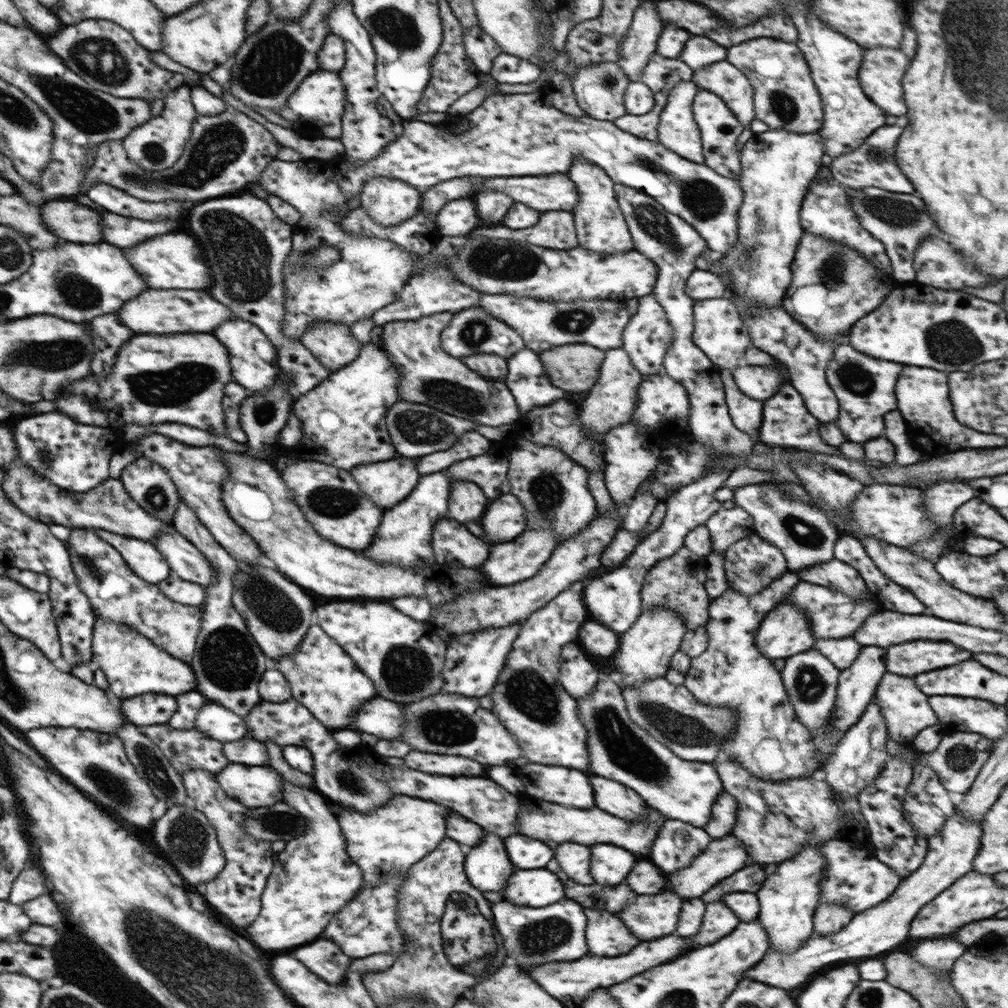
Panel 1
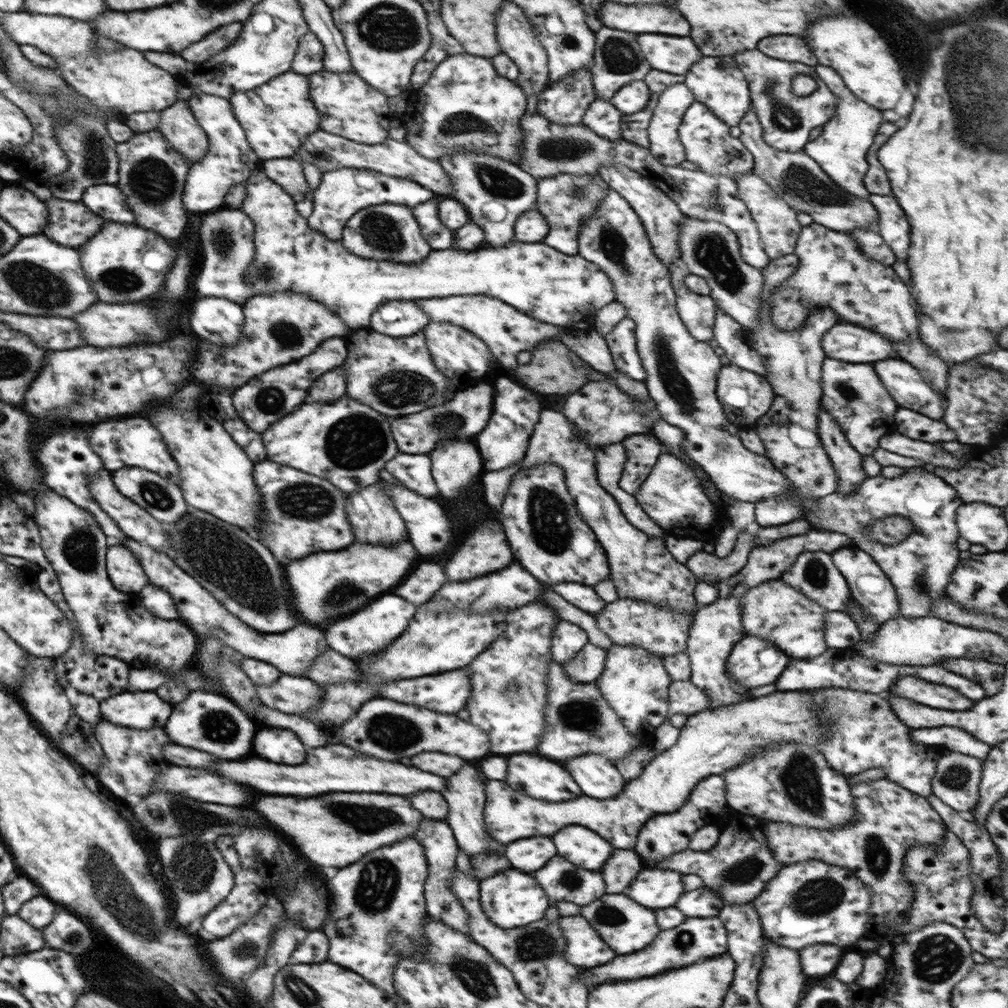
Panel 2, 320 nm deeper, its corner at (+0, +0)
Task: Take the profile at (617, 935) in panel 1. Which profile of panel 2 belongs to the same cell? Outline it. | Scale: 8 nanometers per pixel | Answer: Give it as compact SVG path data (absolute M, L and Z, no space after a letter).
M581 915L561 917L560 929L566 938L566 959L573 966L594 968L610 962L616 956Z

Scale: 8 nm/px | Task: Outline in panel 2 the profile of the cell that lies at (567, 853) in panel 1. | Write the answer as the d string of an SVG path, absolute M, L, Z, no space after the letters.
M554 856L548 866L542 866L534 878L554 903L574 902L584 907L606 894L601 871L582 870L562 856Z

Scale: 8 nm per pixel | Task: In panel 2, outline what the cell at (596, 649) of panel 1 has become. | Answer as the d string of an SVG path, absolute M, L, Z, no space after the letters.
M588 643L576 653L571 662L568 661L566 665L562 666L563 671L574 682L582 684L595 682L604 670L606 657L606 649Z

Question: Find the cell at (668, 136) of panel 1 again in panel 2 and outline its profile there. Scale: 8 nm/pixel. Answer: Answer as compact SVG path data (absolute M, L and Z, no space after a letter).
M683 82L671 84L659 96L647 131L652 156L666 166L680 165L683 160L686 160L684 145L680 142L678 129L682 124L684 113L694 101L692 91Z

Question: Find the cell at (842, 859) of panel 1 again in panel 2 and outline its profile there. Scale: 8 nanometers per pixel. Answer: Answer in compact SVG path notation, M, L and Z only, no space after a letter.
M804 860L782 867L751 904L754 906L754 911L760 914L764 938L770 938L780 946L797 951L819 944L833 944L838 948L846 948L855 944L871 923L868 912L872 906L872 893L846 868L821 860Z

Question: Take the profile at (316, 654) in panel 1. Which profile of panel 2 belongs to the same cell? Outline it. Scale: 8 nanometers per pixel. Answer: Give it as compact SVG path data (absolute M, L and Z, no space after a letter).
M124 537L119 542L114 540L111 543L131 548L132 552L135 552L150 577L150 584L169 591L175 600L179 620L187 622L188 626L191 626L191 629L198 634L211 634L244 656L274 665L284 675L297 677L305 677L307 668L311 667L315 658L328 648L325 631L318 627L312 628L313 625L308 626L302 622L280 634L259 633L237 616L230 614L220 602L216 602L216 597L211 592L204 590L204 586L194 575L188 574L163 551L156 551L150 546L144 546L143 543L136 542L130 537Z

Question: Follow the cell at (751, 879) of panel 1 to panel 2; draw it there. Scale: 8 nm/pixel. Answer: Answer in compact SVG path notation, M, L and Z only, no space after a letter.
M702 887L692 890L690 893L685 892L676 902L675 908L684 914L684 917L691 918L712 918L718 917L720 910L726 906L724 899L716 895L714 891Z

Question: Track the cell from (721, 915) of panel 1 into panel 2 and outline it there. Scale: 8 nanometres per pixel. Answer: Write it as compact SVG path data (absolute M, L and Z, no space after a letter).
M686 917L676 928L671 930L662 930L652 944L648 944L644 950L636 952L636 954L626 954L626 956L616 956L614 964L608 962L604 966L592 968L588 974L584 974L586 984L596 986L596 984L604 984L604 982L620 982L620 980L636 980L636 978L648 978L648 976L656 976L668 972L668 970L676 970L680 967L692 965L692 963L700 963L704 959L710 959L718 955L727 953L728 931L718 917L712 918L691 918Z

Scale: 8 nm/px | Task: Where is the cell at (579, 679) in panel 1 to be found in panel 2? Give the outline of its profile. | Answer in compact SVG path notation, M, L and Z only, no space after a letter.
M559 618L553 630L552 660L560 666L564 666L568 661L571 662L576 653L588 643L588 635L580 626Z

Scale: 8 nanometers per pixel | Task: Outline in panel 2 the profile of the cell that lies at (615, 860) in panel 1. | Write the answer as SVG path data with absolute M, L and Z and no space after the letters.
M566 826L552 836L558 854L572 864L588 870L600 871L615 851L609 842L584 826Z

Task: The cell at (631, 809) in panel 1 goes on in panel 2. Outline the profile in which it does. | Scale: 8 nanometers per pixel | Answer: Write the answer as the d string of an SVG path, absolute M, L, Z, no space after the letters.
M588 753L564 761L564 768L572 774L584 794L594 798L614 798L626 784L620 771L601 754Z

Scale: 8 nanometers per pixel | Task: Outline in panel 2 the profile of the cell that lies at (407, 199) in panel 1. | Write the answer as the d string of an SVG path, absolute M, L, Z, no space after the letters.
M380 204L360 209L344 226L340 241L346 250L360 258L392 262L420 263L432 249L424 240L418 222L412 216L412 209L400 204Z

